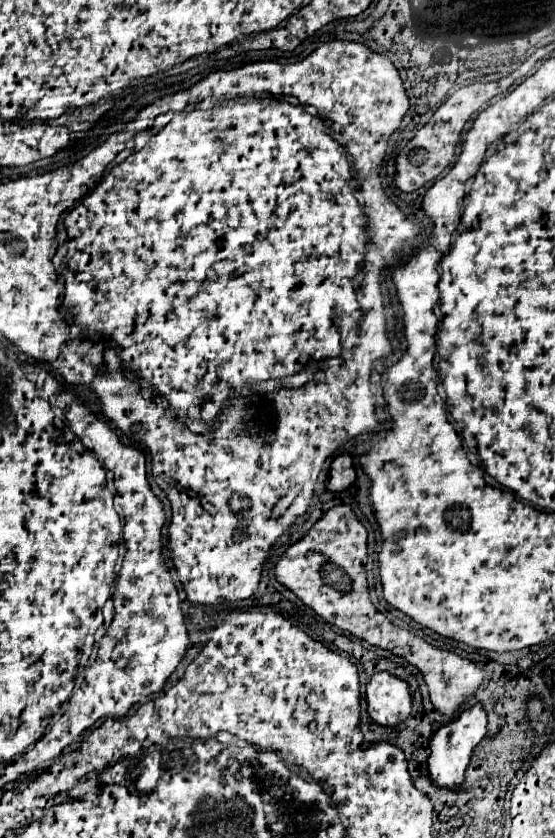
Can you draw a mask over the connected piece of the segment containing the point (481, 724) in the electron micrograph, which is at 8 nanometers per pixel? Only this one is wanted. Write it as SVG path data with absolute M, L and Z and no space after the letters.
M478 703L466 711L462 711L454 721L448 725L442 725L430 739L430 755L428 755L428 769L436 785L456 789L464 783L464 773L470 763L472 749L486 737L488 733L488 719L484 707Z

